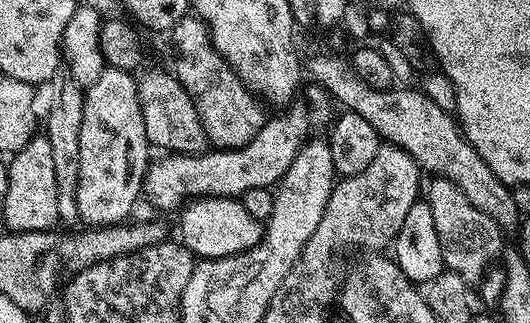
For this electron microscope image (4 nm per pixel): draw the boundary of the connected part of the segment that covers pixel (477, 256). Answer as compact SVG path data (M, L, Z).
M443 178L431 182L433 184L426 188L426 203L430 206L430 214L434 214L434 230L438 234L444 267L466 281L479 281L495 261L492 259L495 256L497 259L505 247L506 241L500 237L503 236L502 230L493 220L486 218L478 206L472 205L470 198L466 198L466 194L462 194L454 182Z

